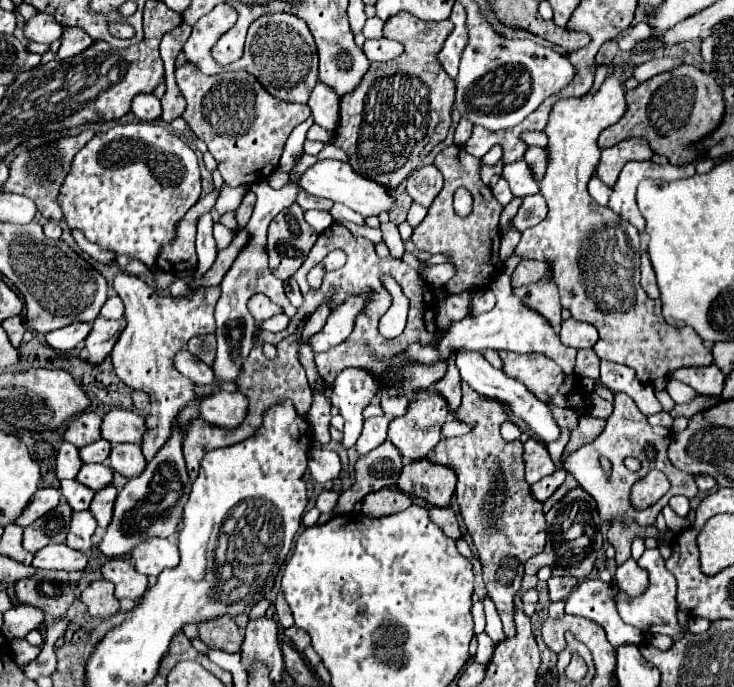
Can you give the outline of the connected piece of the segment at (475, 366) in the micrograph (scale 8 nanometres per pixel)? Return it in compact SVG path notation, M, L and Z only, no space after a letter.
M467 349L457 351L457 355L455 355L455 365L457 365L457 369L459 369L459 373L461 373L461 379L463 379L465 383L469 383L469 385L471 385L477 393L481 393L483 397L489 397L489 399L495 399L495 397L497 397L497 399L501 399L503 403L507 403L507 405L513 409L513 413L517 413L517 417L521 417L521 419L531 427L531 431L535 431L537 435L543 437L545 443L551 443L551 441L555 441L555 439L559 437L559 427L557 427L555 419L551 417L549 405L543 403L543 401L539 401L535 395L529 395L527 387L525 387L521 381L517 381L517 379L505 375L503 371L495 369L495 367L483 357L483 353L479 353L479 351L467 351Z

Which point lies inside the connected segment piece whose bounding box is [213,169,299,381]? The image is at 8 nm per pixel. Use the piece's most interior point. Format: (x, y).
(250, 274)

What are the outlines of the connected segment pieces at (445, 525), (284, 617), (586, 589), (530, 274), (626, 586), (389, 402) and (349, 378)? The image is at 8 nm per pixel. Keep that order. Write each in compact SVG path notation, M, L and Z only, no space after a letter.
M431 507L429 509L429 517L433 517L433 521L443 529L443 533L451 539L461 539L461 529L457 523L457 517L451 509L439 509L439 507Z
M283 597L275 599L275 609L277 609L277 619L283 627L293 627L293 615L289 611L289 605L285 603Z
M585 579L567 597L565 613L579 615L579 617L599 623L605 629L607 639L613 647L641 645L641 641L645 641L645 635L637 631L637 627L623 623L613 603L615 591L617 591L615 583L603 583L599 579L593 579L593 581Z
M523 259L513 275L511 275L511 283L513 287L523 287L523 285L529 285L529 283L535 283L537 279L543 279L547 275L547 263L543 261L529 261L529 259Z
M629 559L627 563L623 563L623 565L617 567L615 583L617 583L623 591L629 591L629 595L639 595L639 591L645 589L647 575L645 575L645 571L641 571L641 569L637 567L635 559Z
M381 397L381 407L385 413L399 417L399 415L407 413L409 399L407 397Z
M345 369L335 385L333 385L333 407L339 409L339 413L345 419L343 429L343 447L351 449L357 443L357 437L361 435L363 427L363 409L373 401L373 397L381 391L381 385L373 375L365 369Z

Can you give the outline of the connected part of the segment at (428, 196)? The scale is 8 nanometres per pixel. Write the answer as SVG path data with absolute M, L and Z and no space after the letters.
M433 163L417 167L407 179L407 193L413 197L415 203L429 207L437 193L443 189L443 175L437 171Z

